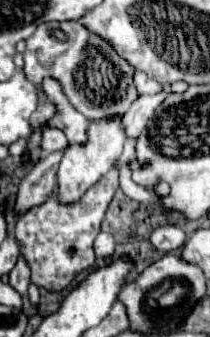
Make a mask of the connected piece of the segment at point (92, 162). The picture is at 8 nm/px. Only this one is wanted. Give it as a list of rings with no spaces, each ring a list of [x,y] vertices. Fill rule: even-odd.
[[[113,114],[111,118],[101,118],[101,120],[91,120],[87,128],[87,142],[85,144],[71,144],[63,160],[59,164],[57,172],[57,182],[59,182],[59,200],[69,204],[73,200],[79,200],[87,188],[91,188],[105,172],[111,170],[113,160],[119,160],[125,144],[125,128],[121,122],[121,114]]]

